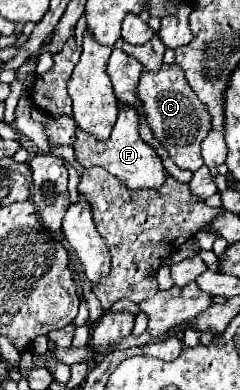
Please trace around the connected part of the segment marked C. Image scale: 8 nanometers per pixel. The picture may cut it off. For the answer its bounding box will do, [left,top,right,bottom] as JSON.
[136,63,212,171]

